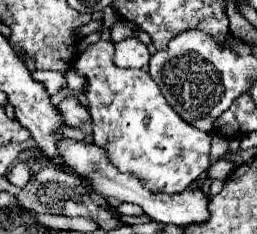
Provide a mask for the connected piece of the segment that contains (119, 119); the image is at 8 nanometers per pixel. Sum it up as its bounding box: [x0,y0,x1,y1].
[74,41,210,193]

